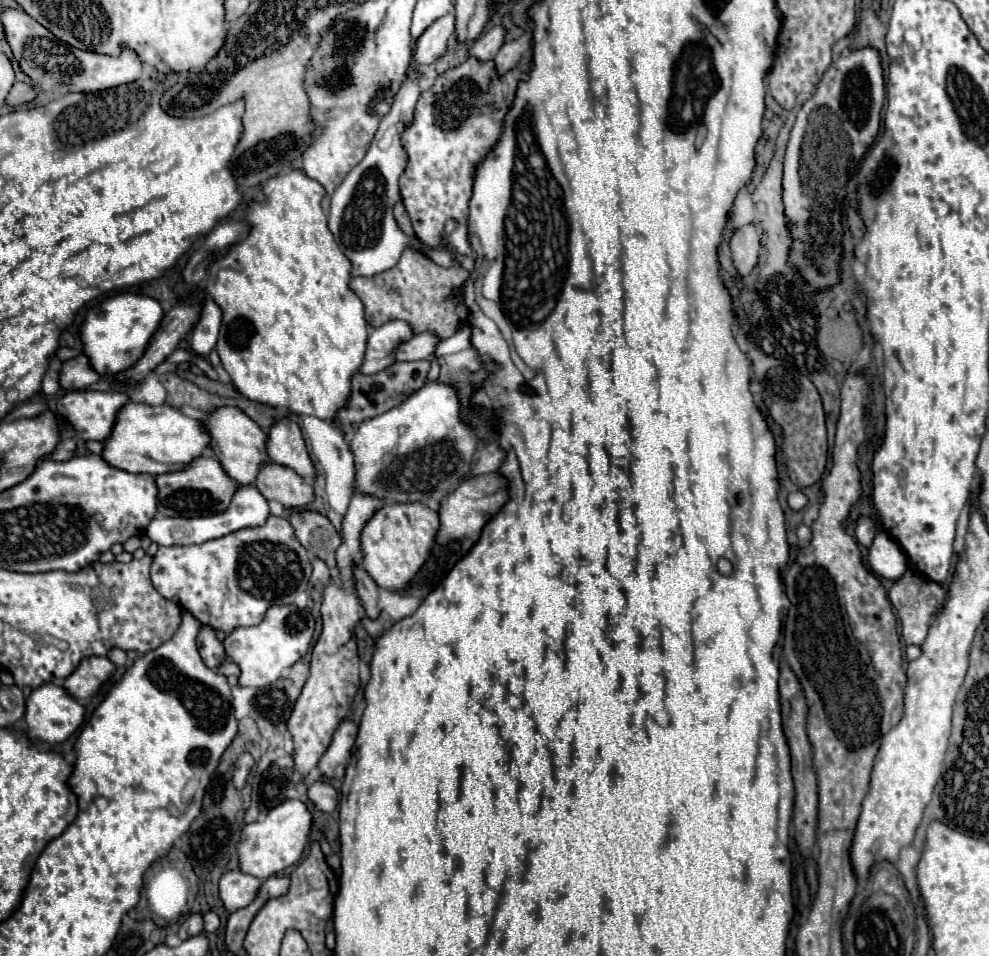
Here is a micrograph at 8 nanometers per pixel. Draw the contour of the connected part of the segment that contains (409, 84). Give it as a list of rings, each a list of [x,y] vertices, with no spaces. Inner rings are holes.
[[[410,68],[406,82],[394,96],[392,110],[382,118],[378,126],[370,150],[366,152],[362,162],[358,162],[348,172],[348,178],[344,178],[344,182],[332,194],[328,228],[334,234],[336,244],[340,246],[344,256],[352,262],[352,276],[380,274],[398,262],[406,246],[418,248],[418,240],[402,234],[392,216],[392,206],[400,200],[398,176],[404,172],[406,166],[406,152],[400,144],[400,132],[406,124],[412,122],[414,106],[420,96],[418,80],[418,74]]]

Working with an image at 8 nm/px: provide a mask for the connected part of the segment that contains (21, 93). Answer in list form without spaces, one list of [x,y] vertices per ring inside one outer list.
[[[14,82],[12,90],[8,92],[6,104],[8,104],[10,108],[18,108],[18,106],[34,100],[34,96],[36,96],[36,94],[34,94],[34,88],[32,88],[32,86],[28,86],[28,84],[24,84],[24,82]]]

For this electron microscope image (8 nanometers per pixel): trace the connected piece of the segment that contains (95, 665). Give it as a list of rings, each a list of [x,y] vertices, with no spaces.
[[[100,656],[84,658],[80,666],[64,680],[62,686],[76,700],[84,700],[92,696],[100,688],[100,684],[110,678],[114,668],[116,666],[108,658],[100,658]]]

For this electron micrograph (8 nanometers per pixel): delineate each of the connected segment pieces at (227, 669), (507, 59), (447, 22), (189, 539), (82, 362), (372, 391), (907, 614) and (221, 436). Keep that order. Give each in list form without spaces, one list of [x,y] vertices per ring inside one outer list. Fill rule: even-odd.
[[[224,660],[224,662],[216,668],[216,672],[218,672],[218,674],[224,674],[224,676],[228,678],[230,686],[236,686],[236,678],[238,678],[240,670],[238,670],[238,666],[236,666],[232,660]]]
[[[524,34],[522,38],[504,44],[504,46],[500,48],[500,52],[496,54],[496,58],[494,58],[496,74],[498,74],[498,76],[504,76],[510,68],[514,68],[516,62],[518,62],[518,58],[522,56],[522,52],[530,50],[530,42],[532,42],[532,36],[530,36],[530,34]]]
[[[446,14],[428,26],[422,36],[414,42],[412,60],[416,64],[432,64],[446,52],[446,42],[454,32],[454,16]]]
[[[240,486],[240,490],[236,490],[234,498],[232,498],[232,506],[228,506],[228,510],[224,510],[224,514],[214,514],[208,518],[184,518],[182,516],[166,517],[156,516],[144,530],[144,536],[148,536],[152,542],[156,544],[164,544],[164,546],[172,546],[172,544],[202,544],[206,540],[214,540],[220,536],[226,536],[234,530],[240,528],[248,528],[248,526],[260,526],[266,522],[270,510],[268,510],[268,502],[266,498],[256,490],[256,486]]]
[[[80,354],[72,360],[62,362],[60,388],[64,388],[64,390],[84,390],[84,388],[96,384],[98,380],[100,380],[100,376],[88,366],[86,356]]]
[[[418,360],[418,362],[394,362],[386,370],[372,374],[372,376],[354,374],[350,398],[348,398],[346,406],[338,410],[334,424],[340,424],[340,428],[342,428],[342,426],[348,426],[348,424],[354,424],[354,422],[362,422],[362,420],[374,418],[374,416],[390,410],[392,406],[404,402],[410,394],[414,394],[416,390],[420,390],[424,386],[424,378],[426,378],[428,370],[430,370],[430,362]]]
[[[908,570],[900,582],[894,582],[894,586],[888,592],[888,598],[892,606],[898,610],[898,616],[902,620],[902,638],[906,644],[922,644],[928,636],[928,626],[932,622],[932,616],[944,606],[946,602],[946,588],[938,582],[932,582],[928,578],[922,578]]]
[[[220,406],[220,410],[212,410],[206,420],[202,420],[204,430],[210,436],[210,450],[220,458],[220,464],[224,466],[224,472],[240,484],[254,484],[256,474],[260,470],[260,464],[270,460],[266,454],[266,432],[258,428],[258,424],[248,418],[240,408],[232,406]]]

